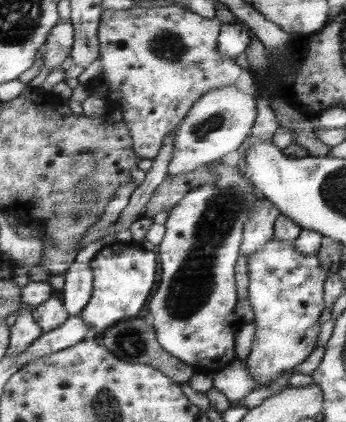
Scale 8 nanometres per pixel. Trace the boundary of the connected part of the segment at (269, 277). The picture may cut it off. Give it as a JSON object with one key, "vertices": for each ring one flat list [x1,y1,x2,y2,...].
{"vertices":[[271,237,266,245,246,258,247,294,254,313,255,330,245,368,257,388,303,363,314,351,319,334,318,318,324,309,325,277,317,254,302,255,295,249,293,241,288,243]]}

